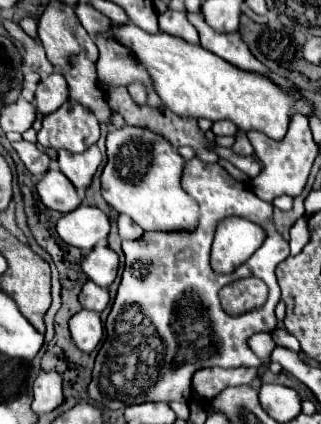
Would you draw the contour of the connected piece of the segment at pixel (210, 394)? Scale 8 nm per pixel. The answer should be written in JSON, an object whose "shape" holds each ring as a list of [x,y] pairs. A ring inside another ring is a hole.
{"shape":[[[213,366],[213,368],[199,370],[193,376],[193,390],[195,390],[197,398],[211,400],[211,398],[215,398],[215,392],[221,392],[223,388],[253,384],[255,378],[257,378],[257,368],[225,370],[225,368],[215,368]]]}

